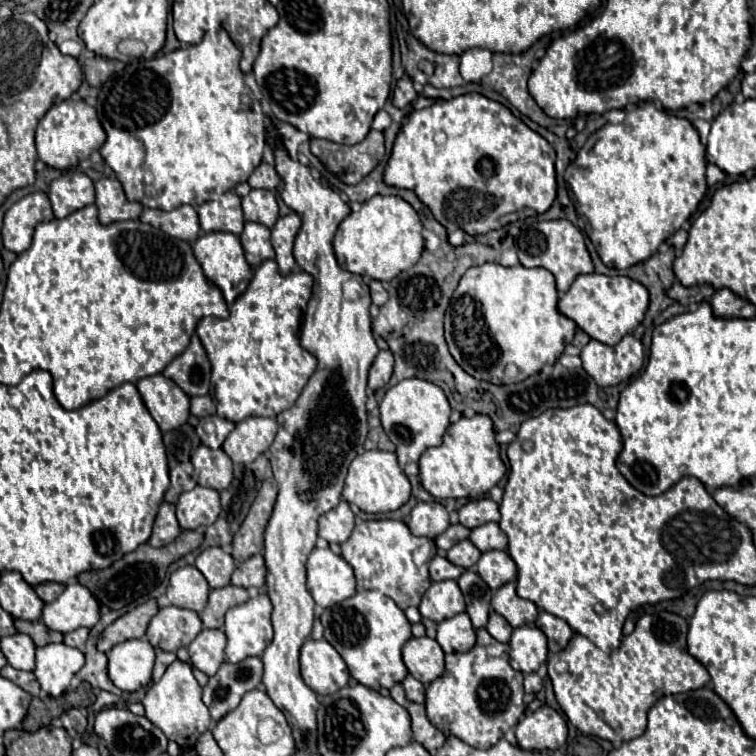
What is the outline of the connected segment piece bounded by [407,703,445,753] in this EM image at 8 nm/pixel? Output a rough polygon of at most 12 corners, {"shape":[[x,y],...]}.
{"shape":[[417,703],[407,707],[411,715],[413,741],[427,751],[435,751],[445,737],[435,729],[425,707]]}

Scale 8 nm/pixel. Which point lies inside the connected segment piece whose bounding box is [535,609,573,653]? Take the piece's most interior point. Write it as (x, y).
(558, 633)

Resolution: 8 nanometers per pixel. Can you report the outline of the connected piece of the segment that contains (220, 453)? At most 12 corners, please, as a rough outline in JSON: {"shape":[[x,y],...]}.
{"shape":[[201,445],[191,455],[197,483],[223,491],[233,465],[223,449]]}

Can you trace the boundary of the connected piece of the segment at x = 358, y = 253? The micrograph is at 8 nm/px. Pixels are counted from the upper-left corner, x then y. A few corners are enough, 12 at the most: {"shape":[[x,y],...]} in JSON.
{"shape":[[375,195],[343,219],[333,247],[349,273],[377,281],[419,261],[421,219]]}

